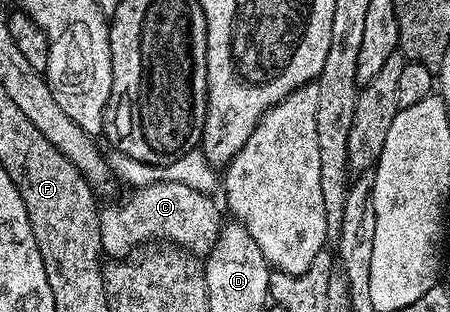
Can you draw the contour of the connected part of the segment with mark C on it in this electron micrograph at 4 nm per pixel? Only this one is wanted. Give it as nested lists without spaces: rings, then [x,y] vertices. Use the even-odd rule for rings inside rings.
[[[154,182],[148,186],[140,186],[134,191],[135,194],[132,198],[127,198],[124,200],[120,206],[103,206],[99,212],[99,227],[101,228],[101,244],[103,245],[103,254],[106,255],[108,259],[118,260],[125,259],[138,247],[140,244],[138,242],[143,242],[146,238],[155,238],[151,240],[166,240],[168,243],[174,244],[176,247],[180,247],[185,251],[190,252],[195,256],[205,256],[210,250],[215,246],[215,241],[219,239],[219,231],[221,229],[221,221],[219,222],[219,210],[215,207],[214,197],[208,196],[206,193],[201,191],[195,191],[193,188],[186,187],[185,184],[173,183],[173,182]]]

